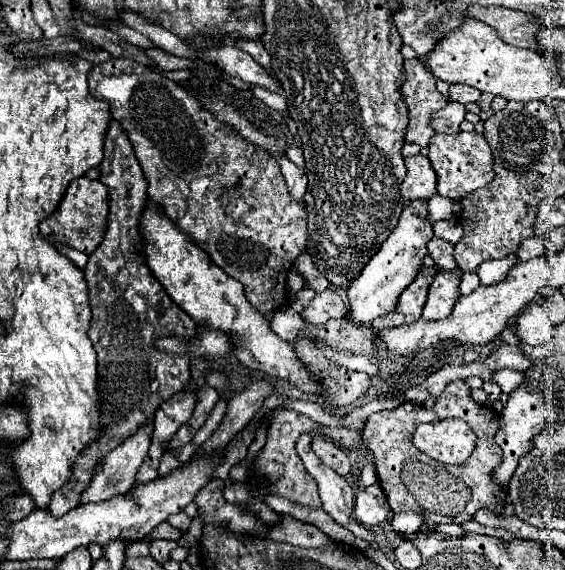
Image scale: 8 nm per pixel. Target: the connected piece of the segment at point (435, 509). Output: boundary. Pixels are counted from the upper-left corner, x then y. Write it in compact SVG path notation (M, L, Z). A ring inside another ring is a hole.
M455 380L447 384L447 388L437 398L431 410L425 410L419 404L405 402L393 410L385 410L371 414L363 428L363 440L375 454L375 468L379 476L379 484L389 500L391 510L397 512L417 512L423 516L423 524L419 532L431 532L435 524L447 522L469 522L473 520L477 510L491 510L501 516L505 510L505 490L495 484L491 472L501 464L503 452L497 446L495 432L499 430L499 414L471 398L471 388L463 380ZM445 416L461 418L471 424L477 434L477 446L465 466L447 466L435 462L423 452L419 452L411 436L421 422L443 420Z

